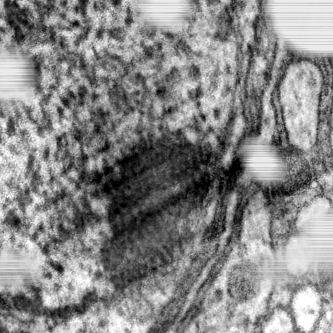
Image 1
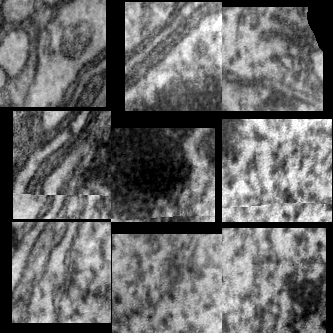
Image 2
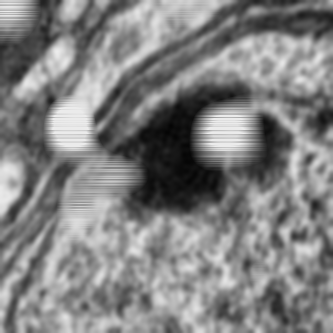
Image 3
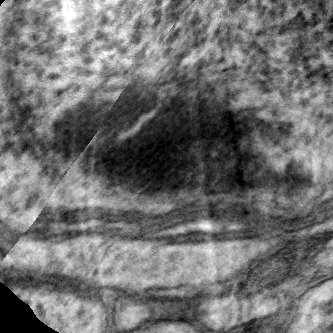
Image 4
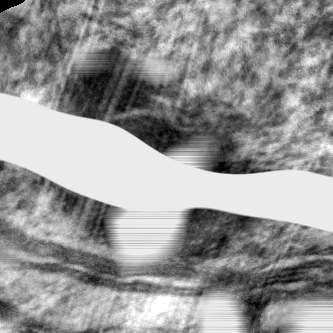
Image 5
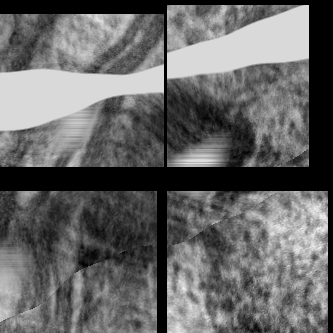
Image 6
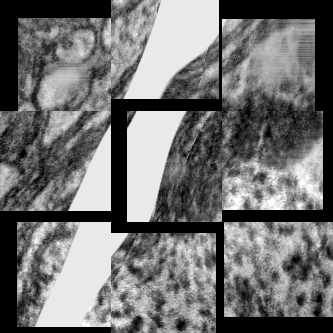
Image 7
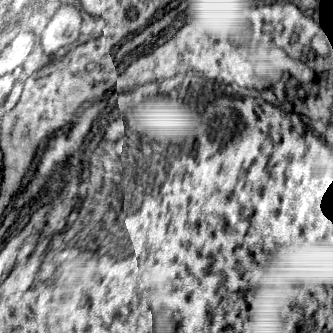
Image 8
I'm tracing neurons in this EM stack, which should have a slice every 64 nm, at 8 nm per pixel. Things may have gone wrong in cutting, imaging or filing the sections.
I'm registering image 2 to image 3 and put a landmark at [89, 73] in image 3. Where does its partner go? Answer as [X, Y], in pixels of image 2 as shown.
[43, 73]

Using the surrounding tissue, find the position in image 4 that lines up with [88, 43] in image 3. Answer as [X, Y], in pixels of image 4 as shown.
[175, 298]

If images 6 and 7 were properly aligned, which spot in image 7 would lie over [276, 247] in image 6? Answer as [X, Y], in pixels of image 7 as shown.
[292, 226]

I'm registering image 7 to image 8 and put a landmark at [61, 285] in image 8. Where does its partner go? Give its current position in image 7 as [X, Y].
[147, 258]

